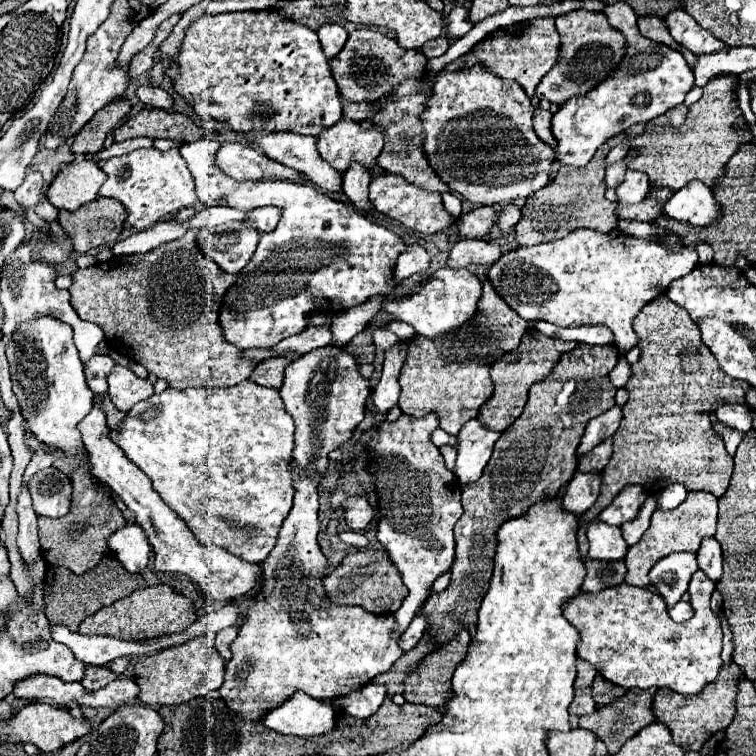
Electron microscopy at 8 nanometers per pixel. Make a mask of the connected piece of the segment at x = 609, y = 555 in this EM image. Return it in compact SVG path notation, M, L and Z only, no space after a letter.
M593 520L587 526L587 540L589 540L587 558L593 560L621 560L629 550L621 536L621 528L605 524L601 520Z

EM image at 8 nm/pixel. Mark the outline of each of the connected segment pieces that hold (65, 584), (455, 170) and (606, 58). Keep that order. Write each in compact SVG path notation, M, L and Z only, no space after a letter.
M105 556L93 570L79 574L79 576L69 572L69 568L65 568L65 566L53 566L47 572L47 584L49 584L49 590L45 596L45 602L47 602L45 614L51 624L65 626L71 632L77 632L81 622L87 616L101 610L103 606L109 606L115 600L121 600L121 598L129 596L131 592L147 586L147 582L143 580L141 574L125 572L123 564L115 556Z
M473 64L461 70L441 70L435 74L435 92L427 102L427 110L421 114L425 142L431 168L437 176L459 192L465 200L475 206L495 206L509 204L515 200L525 200L537 190L549 184L551 166L555 162L555 150L539 140L533 130L533 104L525 90L515 80L499 80L483 64Z
M573 10L569 14L555 18L557 32L561 36L561 60L541 78L535 96L539 100L549 100L553 104L565 104L573 96L583 96L593 86L609 78L625 56L625 36L617 32L603 12Z

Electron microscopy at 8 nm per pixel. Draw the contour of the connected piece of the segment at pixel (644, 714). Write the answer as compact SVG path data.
M629 688L623 698L617 698L611 704L597 708L597 712L593 712L591 716L581 716L579 726L595 732L605 742L609 754L615 754L631 736L635 736L639 730L643 730L647 724L655 720L653 716L653 696L655 694L649 694L649 692L651 690Z

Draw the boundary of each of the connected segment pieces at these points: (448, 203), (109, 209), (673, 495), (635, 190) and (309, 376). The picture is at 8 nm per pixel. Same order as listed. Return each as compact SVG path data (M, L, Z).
M445 192L445 194L443 194L443 204L445 204L445 208L447 208L455 218L459 218L459 214L462 214L462 202L455 194Z
M97 198L75 212L59 210L59 224L71 236L75 252L113 246L125 226L125 206L119 200Z
M671 484L659 494L657 502L659 502L659 508L675 508L679 506L681 500L685 500L685 496L687 496L687 490L681 484Z
M627 170L625 180L621 186L617 186L617 202L619 204L639 204L645 200L649 192L649 178L643 172L637 170Z
M323 346L301 354L285 368L285 380L279 388L285 412L295 420L295 448L293 466L303 470L327 470L327 454L351 438L351 432L365 416L369 380L359 374L353 356L339 346Z

